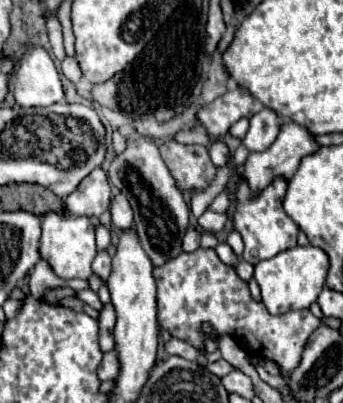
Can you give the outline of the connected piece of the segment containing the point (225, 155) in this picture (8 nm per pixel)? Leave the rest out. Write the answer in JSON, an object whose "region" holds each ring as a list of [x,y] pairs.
{"region":[[[214,142],[214,144],[210,146],[210,158],[212,158],[212,162],[214,162],[214,166],[216,166],[216,168],[226,166],[226,164],[228,164],[228,160],[230,160],[228,146],[226,146],[224,142]]]}

